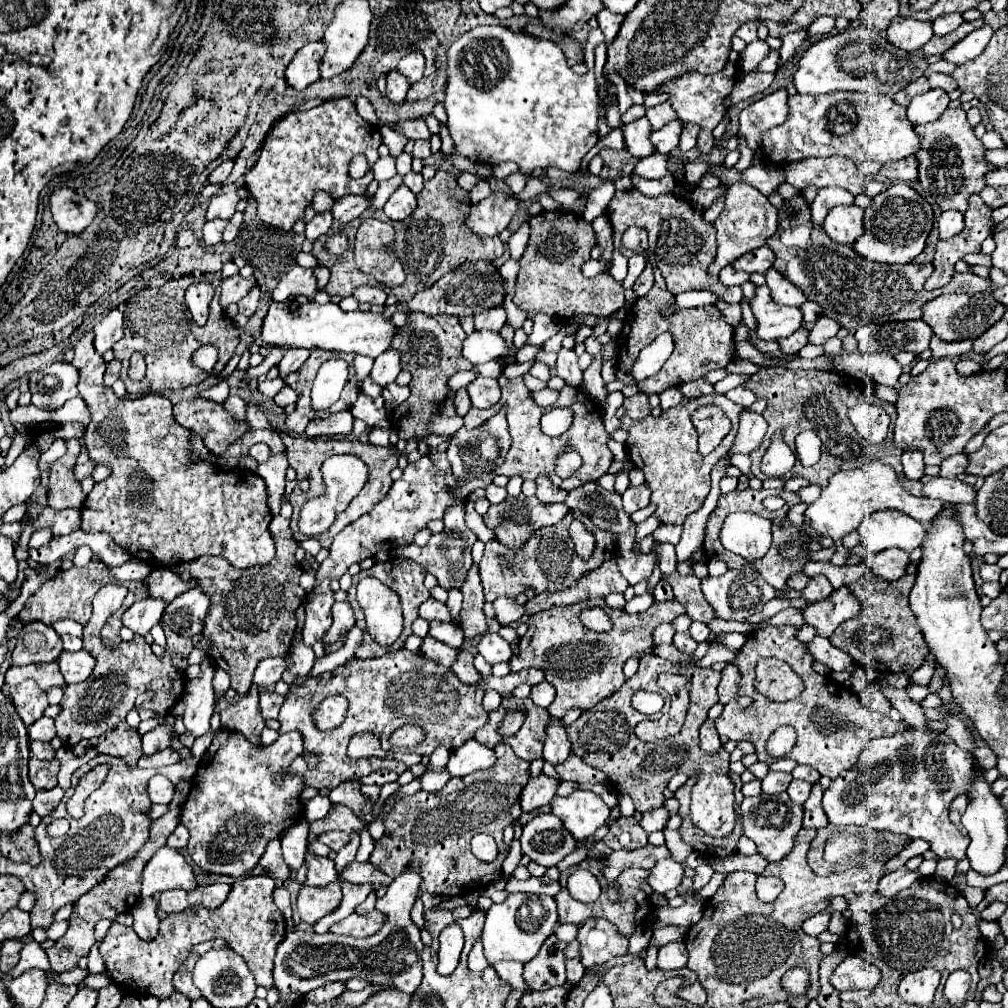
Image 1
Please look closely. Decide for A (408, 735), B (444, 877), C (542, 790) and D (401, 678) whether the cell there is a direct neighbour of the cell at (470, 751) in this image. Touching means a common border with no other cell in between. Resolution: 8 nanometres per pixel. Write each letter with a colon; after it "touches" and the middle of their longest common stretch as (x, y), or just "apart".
A: apart
B: touches (479, 769)
C: apart
D: touches (461, 744)

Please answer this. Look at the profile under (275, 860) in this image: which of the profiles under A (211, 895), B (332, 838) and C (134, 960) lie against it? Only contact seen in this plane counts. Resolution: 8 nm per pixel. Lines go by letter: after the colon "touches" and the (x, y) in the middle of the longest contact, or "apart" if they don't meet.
A: apart
B: apart
C: touches (272, 877)

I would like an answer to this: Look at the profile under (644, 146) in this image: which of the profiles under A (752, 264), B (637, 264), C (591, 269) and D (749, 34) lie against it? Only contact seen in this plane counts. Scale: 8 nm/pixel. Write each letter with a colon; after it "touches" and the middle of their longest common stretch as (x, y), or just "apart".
A: apart
B: apart
C: apart
D: apart

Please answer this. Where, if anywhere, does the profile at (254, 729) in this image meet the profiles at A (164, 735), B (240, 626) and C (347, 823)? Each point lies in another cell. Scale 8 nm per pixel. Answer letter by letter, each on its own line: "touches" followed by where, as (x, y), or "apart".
A: apart
B: touches (247, 690)
C: apart

